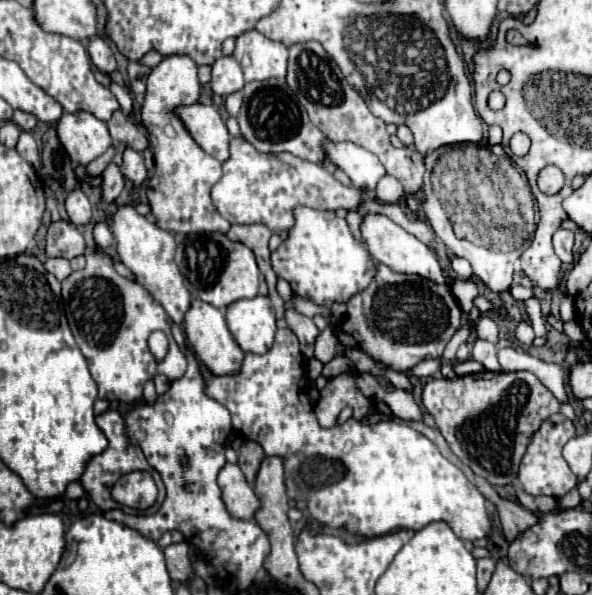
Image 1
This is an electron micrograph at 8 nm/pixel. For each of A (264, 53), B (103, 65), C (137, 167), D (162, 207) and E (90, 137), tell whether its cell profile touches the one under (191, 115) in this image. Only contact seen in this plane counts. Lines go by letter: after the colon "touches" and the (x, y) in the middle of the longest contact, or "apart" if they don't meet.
A: apart
B: apart
C: apart
D: touches (193, 135)
E: apart

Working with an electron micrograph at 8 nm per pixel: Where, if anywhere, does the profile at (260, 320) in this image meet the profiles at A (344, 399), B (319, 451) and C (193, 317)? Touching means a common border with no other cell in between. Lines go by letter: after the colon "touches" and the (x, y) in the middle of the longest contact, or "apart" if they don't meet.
A: apart
B: touches (268, 349)
C: touches (231, 334)

